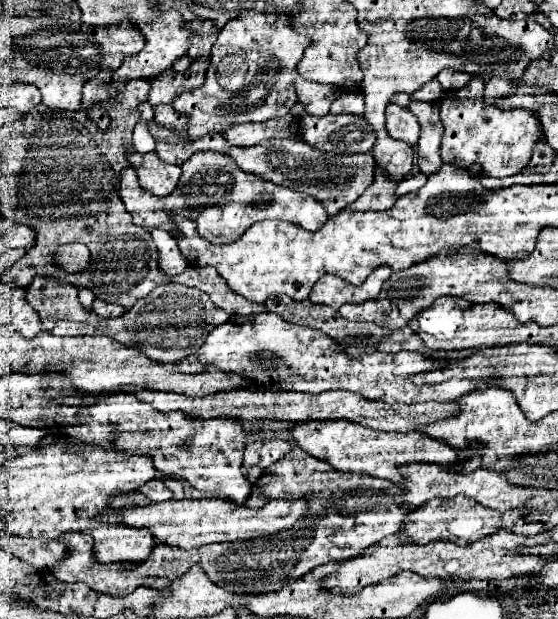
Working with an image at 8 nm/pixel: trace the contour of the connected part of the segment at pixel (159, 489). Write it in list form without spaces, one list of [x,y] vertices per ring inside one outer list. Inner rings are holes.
[[[150,480],[146,486],[142,486],[138,492],[142,492],[150,502],[164,502],[172,498],[172,492],[164,486],[162,480]]]

